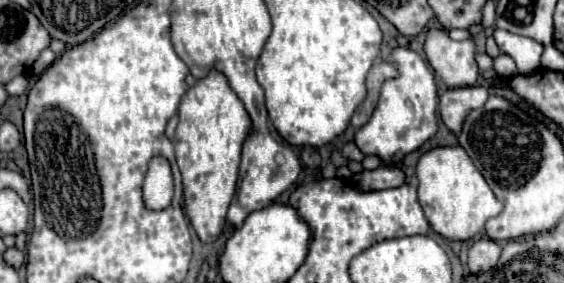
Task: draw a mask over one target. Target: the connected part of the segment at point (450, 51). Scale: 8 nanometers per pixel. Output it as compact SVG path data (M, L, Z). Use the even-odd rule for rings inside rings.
M430 30L424 44L426 58L448 88L474 86L480 70L474 62L476 44L472 40L454 42L446 30Z

